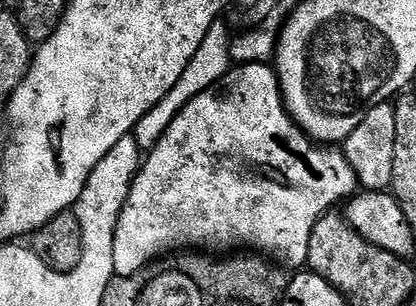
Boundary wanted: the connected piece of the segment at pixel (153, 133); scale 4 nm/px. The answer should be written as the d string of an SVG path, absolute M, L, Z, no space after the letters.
M225 20L215 21L211 24L211 28L207 28L207 36L203 36L203 44L199 44L195 56L191 56L191 64L187 64L187 68L183 68L183 76L179 76L179 84L175 84L175 88L171 88L171 92L167 92L167 96L163 96L163 100L159 100L159 104L155 104L155 108L151 108L151 112L147 112L147 116L143 116L143 120L139 120L139 124L133 130L133 138L139 144L142 152L151 151L155 148L155 144L159 144L159 140L167 132L171 120L175 120L177 113L188 102L195 100L195 96L199 96L207 88L211 88L219 80L223 80L223 76L229 73L234 65L231 56L233 39L234 35L229 34L229 26Z

